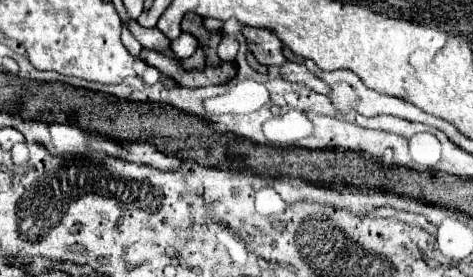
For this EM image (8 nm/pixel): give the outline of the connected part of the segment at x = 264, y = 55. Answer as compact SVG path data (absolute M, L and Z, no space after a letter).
M244 26L242 32L248 40L250 52L258 58L258 62L262 62L266 66L282 66L284 64L286 58L282 54L282 42L278 40L278 36L272 30Z

